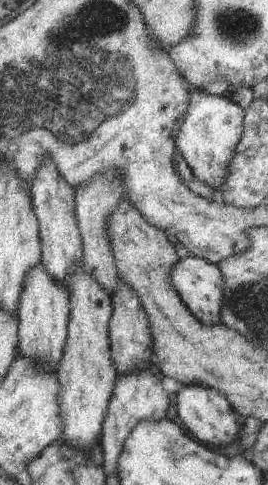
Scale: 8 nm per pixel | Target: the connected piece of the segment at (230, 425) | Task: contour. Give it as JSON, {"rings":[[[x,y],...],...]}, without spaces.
{"rings":[[[181,385],[175,399],[175,411],[179,415],[179,421],[193,437],[207,445],[227,445],[231,441],[237,441],[241,433],[241,419],[229,405],[227,397],[223,397],[219,391],[203,385]]]}

